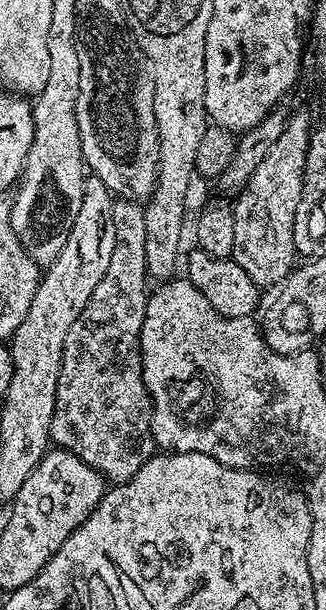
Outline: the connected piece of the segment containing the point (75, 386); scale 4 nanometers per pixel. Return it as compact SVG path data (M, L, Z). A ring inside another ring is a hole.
M116 199L114 211L114 252L106 275L98 287L90 291L86 307L74 319L70 331L66 331L66 343L62 347L62 371L58 375L58 395L54 399L54 419L50 423L50 441L53 446L78 455L82 463L94 467L105 482L121 485L134 475L157 452L152 438L152 396L146 391L140 362L140 332L146 315L146 303L150 296L150 278L146 267L146 219L144 209L135 201Z

